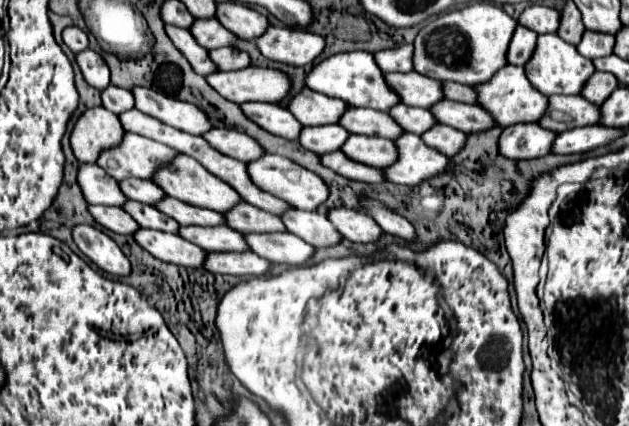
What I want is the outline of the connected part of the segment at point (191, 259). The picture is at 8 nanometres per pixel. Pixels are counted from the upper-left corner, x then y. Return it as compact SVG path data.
M139 228L133 234L133 238L137 244L141 244L141 248L145 248L151 256L155 256L161 262L185 268L201 268L205 262L205 252L177 234Z

